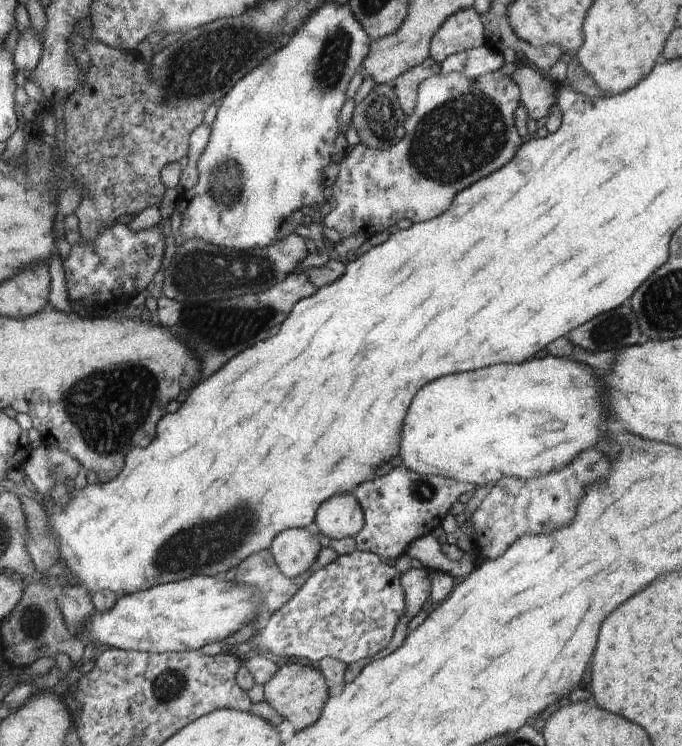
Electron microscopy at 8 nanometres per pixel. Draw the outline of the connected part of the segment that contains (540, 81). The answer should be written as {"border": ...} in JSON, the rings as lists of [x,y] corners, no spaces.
{"border":[[[532,66],[517,68],[510,78],[520,88],[520,102],[526,108],[528,118],[541,124],[555,108],[559,84]]]}

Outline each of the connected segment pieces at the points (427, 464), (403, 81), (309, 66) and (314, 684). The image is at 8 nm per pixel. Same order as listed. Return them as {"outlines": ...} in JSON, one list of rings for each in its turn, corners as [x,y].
{"outlines":[[[[548,356],[548,358],[542,358],[542,360],[528,360],[528,362],[522,362],[522,364],[500,364],[500,366],[490,366],[490,368],[476,370],[476,372],[466,372],[466,374],[452,374],[452,376],[444,376],[444,378],[440,378],[440,380],[436,380],[436,382],[430,382],[430,384],[426,384],[426,386],[424,386],[424,388],[422,388],[422,390],[416,394],[414,402],[410,404],[410,412],[408,412],[408,414],[406,414],[406,418],[404,418],[404,426],[400,439],[399,456],[402,458],[402,466],[406,467],[408,470],[412,470],[412,472],[418,472],[418,474],[443,476],[444,478],[450,478],[450,480],[456,480],[456,482],[473,484],[476,488],[487,486],[489,483],[497,483],[501,478],[504,477],[519,478],[520,480],[532,480],[532,478],[538,478],[539,476],[552,474],[552,470],[562,470],[562,468],[564,468],[564,466],[568,466],[568,464],[570,464],[570,462],[572,462],[572,460],[574,460],[574,458],[576,458],[580,452],[584,452],[584,450],[590,450],[594,448],[594,444],[596,444],[596,442],[600,442],[600,440],[598,440],[598,438],[600,438],[598,426],[606,422],[606,418],[604,418],[604,410],[602,410],[602,406],[606,406],[606,404],[600,404],[600,402],[598,402],[598,398],[600,398],[600,392],[606,392],[606,396],[609,395],[607,390],[600,390],[600,382],[598,382],[598,378],[592,374],[592,370],[590,370],[590,368],[586,368],[586,366],[580,366],[580,364],[576,364],[576,362],[560,360],[560,358],[554,358],[554,356]]],[[[428,57],[422,64],[403,72],[389,83],[393,86],[406,117],[410,116],[416,108],[420,84],[438,74],[441,74],[441,63]]],[[[322,4],[318,10],[314,10],[308,20],[302,24],[302,28],[292,36],[292,40],[286,44],[285,48],[280,48],[278,52],[270,54],[260,66],[256,66],[250,74],[246,74],[228,91],[226,96],[218,101],[216,117],[210,126],[211,134],[204,152],[200,155],[197,161],[198,181],[191,188],[189,193],[182,194],[178,203],[174,208],[178,209],[181,214],[181,226],[179,229],[179,242],[187,240],[202,240],[206,244],[212,246],[226,246],[226,248],[236,248],[236,250],[254,250],[254,248],[266,248],[276,241],[276,236],[284,220],[296,210],[301,210],[304,207],[310,207],[313,204],[318,204],[319,208],[326,210],[328,198],[328,190],[323,185],[322,176],[324,168],[328,166],[330,161],[335,160],[335,150],[332,152],[332,144],[338,132],[340,108],[346,100],[346,88],[352,80],[352,76],[356,74],[356,70],[361,67],[364,58],[370,54],[371,38],[364,32],[364,28],[360,26],[360,22],[356,20],[356,16],[352,14],[352,9],[346,4]]],[[[288,663],[284,664],[272,676],[272,680],[264,685],[264,700],[288,722],[292,723],[295,730],[310,728],[316,724],[322,716],[322,708],[332,691],[330,690],[324,676],[318,670],[310,666]]]]}

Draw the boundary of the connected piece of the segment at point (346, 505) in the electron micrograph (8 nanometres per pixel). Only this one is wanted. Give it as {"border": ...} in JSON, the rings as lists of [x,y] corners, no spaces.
{"border":[[[341,494],[320,504],[314,523],[324,536],[342,540],[364,528],[364,514],[354,495]]]}

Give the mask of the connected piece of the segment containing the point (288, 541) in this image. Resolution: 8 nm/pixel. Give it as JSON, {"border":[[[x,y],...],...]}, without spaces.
{"border":[[[288,529],[272,541],[271,552],[286,578],[304,574],[318,558],[320,540],[306,529]]]}

